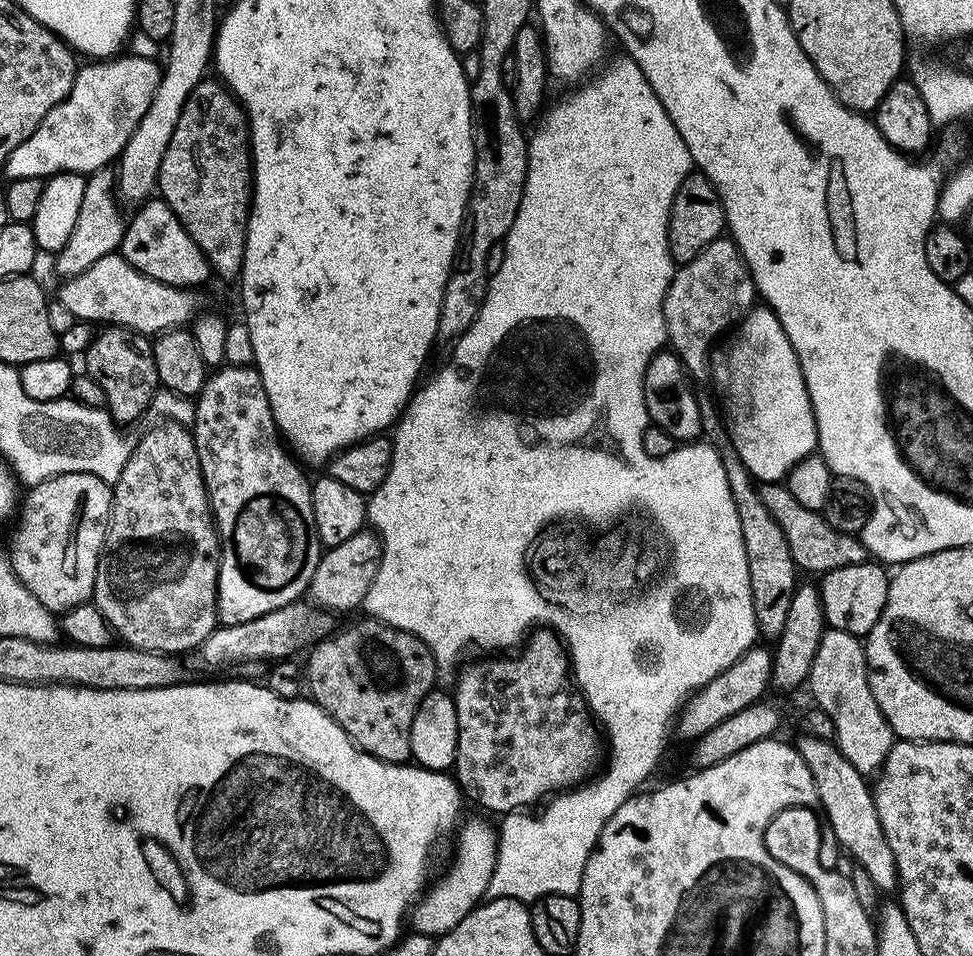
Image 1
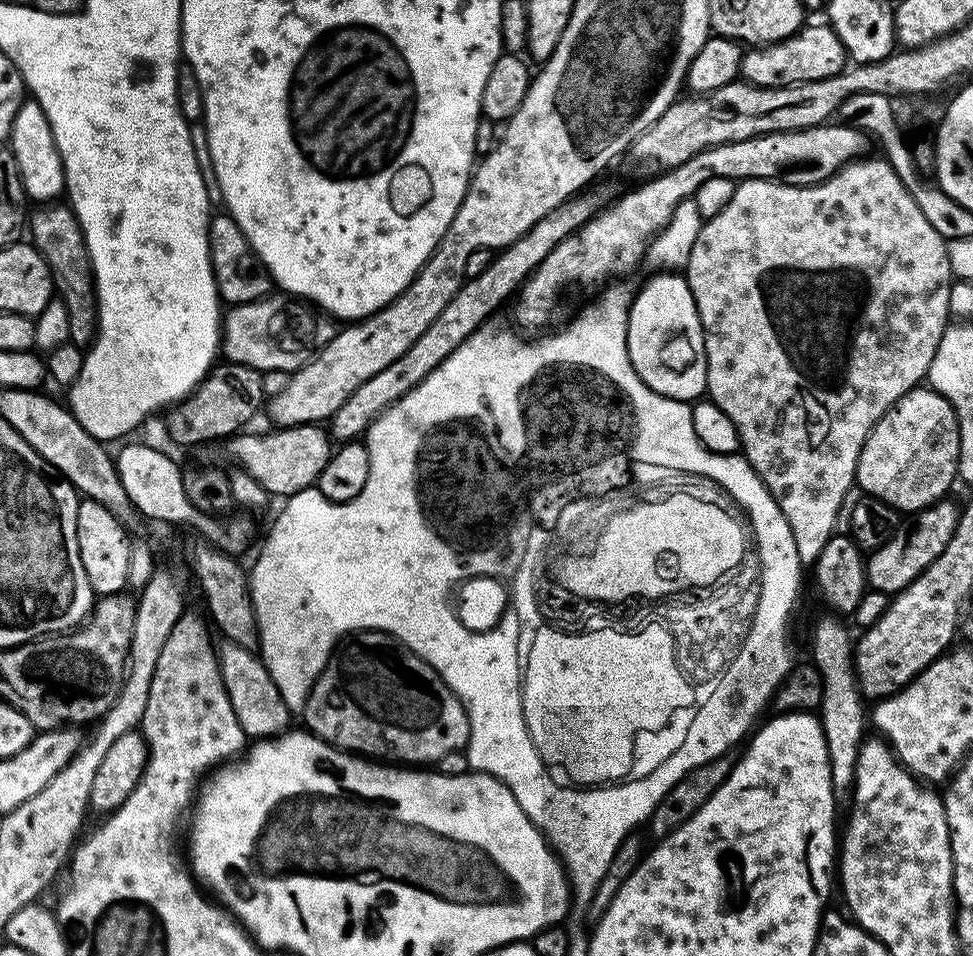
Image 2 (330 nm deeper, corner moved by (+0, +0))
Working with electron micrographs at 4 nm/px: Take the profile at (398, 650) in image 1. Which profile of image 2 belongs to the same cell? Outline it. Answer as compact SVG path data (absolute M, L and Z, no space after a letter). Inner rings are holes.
M345 643L328 657L320 677L314 682L302 715L307 731L320 740L353 754L403 762L408 766L428 766L451 752L467 749L470 726L464 703L448 689L447 682L413 652L367 652L356 644Z

